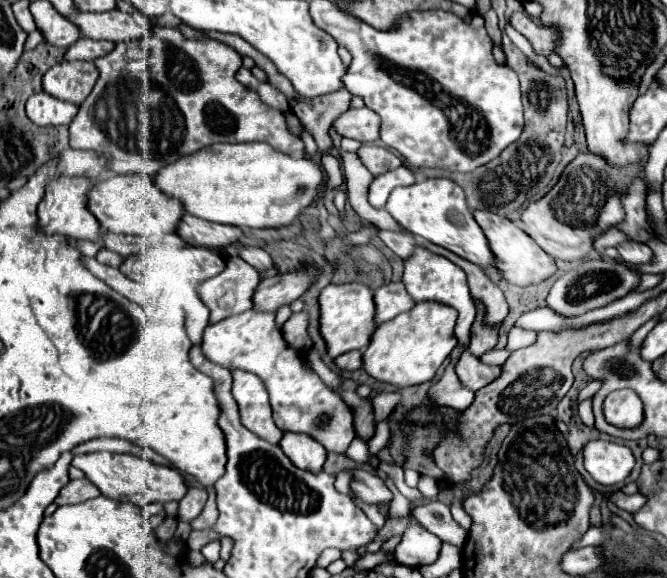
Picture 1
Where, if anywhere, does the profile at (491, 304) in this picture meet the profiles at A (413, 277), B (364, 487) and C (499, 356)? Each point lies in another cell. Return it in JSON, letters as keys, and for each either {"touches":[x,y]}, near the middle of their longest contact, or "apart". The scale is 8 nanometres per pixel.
{"A":{"touches":[453,263]},"B":"apart","C":"apart"}

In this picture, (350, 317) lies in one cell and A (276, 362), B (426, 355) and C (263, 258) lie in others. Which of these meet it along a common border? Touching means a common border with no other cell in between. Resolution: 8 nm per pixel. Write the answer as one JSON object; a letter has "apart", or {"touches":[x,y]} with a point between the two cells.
{"A":"apart","B":{"touches":[370,337]},"C":"apart"}

